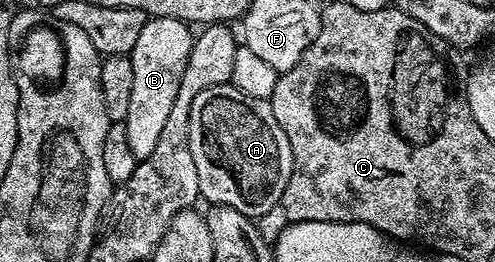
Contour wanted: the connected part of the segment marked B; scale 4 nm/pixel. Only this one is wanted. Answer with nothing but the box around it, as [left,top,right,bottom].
[124,16,195,161]

